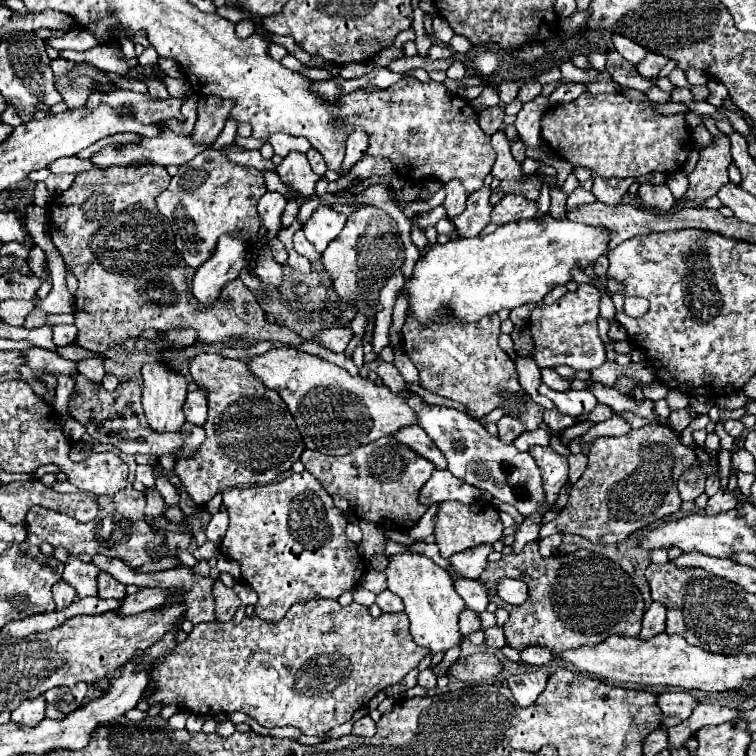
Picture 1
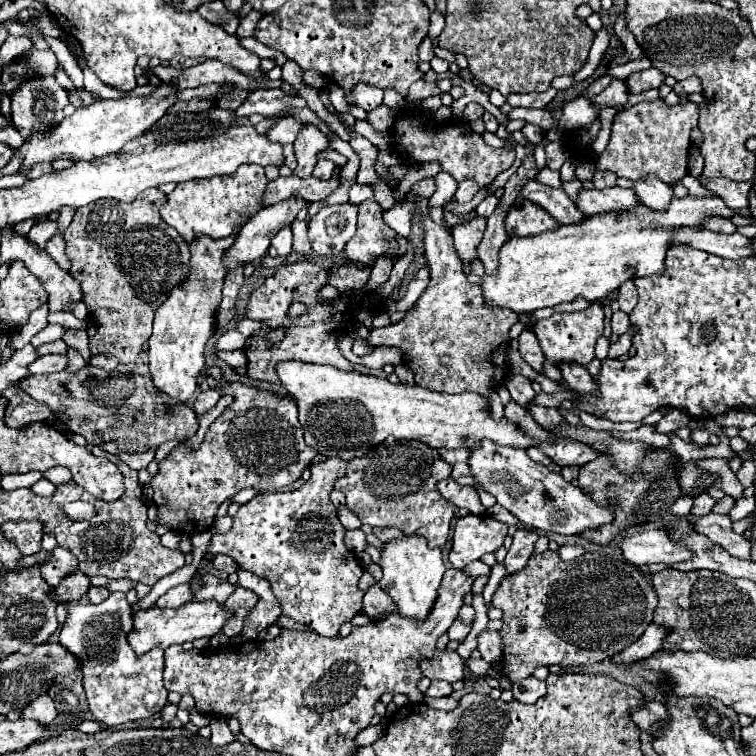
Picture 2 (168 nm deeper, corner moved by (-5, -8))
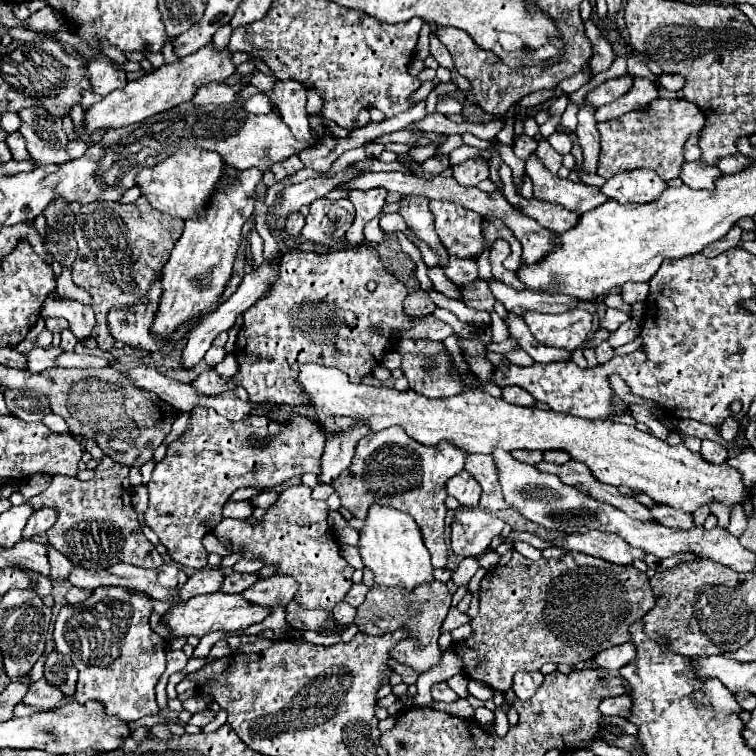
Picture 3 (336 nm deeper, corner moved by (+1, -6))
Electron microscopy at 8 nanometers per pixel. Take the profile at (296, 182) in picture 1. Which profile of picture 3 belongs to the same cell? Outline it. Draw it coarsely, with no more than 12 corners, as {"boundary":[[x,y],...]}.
{"boundary":[[285,80],[271,102],[293,136],[309,144],[313,134],[305,112],[307,88]]}

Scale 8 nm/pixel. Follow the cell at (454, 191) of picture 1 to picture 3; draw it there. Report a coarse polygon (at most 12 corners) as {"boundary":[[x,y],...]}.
{"boundary":[[465,160],[453,166],[461,186],[475,188],[489,178],[489,164]]}

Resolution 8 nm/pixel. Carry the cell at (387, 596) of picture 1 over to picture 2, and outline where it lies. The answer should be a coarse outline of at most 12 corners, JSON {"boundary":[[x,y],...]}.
{"boundary":[[373,584],[363,596],[363,614],[379,616],[387,608],[397,612],[391,598]]}

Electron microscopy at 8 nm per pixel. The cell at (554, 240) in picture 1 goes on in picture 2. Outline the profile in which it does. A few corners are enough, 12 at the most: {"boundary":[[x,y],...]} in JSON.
{"boundary":[[673,198],[513,236],[491,306],[517,314],[661,274],[673,230],[737,212]]}

